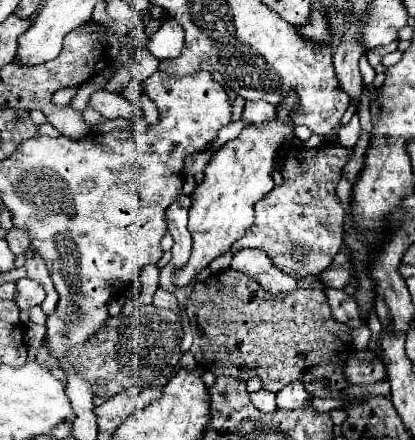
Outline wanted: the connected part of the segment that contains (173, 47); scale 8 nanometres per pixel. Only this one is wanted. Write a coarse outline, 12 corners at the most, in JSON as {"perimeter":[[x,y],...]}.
{"perimeter":[[166,17],[150,35],[156,59],[178,57],[184,45],[182,25]]}

